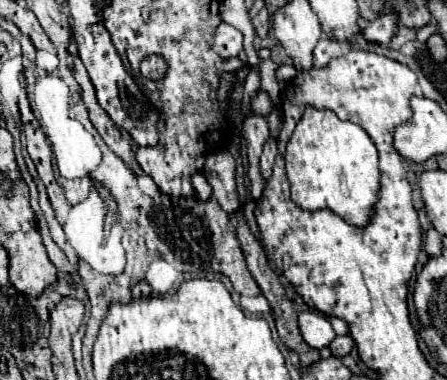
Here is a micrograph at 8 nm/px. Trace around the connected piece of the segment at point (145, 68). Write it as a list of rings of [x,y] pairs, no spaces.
[[[150,54],[142,60],[140,64],[140,72],[144,78],[150,80],[160,80],[166,72],[168,72],[168,62],[162,54]]]

